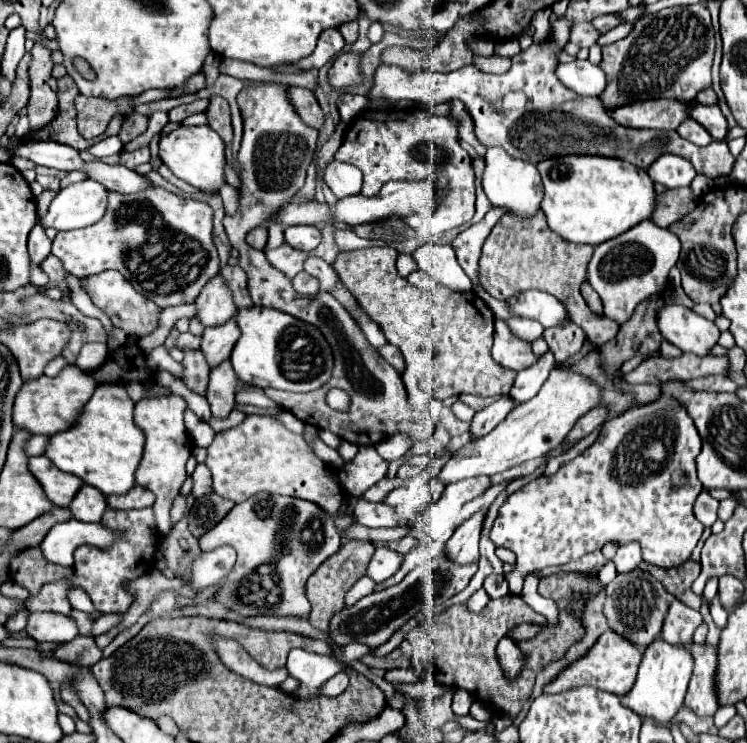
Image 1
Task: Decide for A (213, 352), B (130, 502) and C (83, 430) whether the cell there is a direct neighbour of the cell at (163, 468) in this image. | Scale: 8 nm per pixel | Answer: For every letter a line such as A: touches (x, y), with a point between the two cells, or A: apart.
A: apart
B: touches (150, 491)
C: touches (144, 442)

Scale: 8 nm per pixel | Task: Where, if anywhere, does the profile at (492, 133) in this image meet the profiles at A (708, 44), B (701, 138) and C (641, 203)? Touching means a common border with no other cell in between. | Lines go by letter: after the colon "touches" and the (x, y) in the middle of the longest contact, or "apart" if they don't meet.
A: touches (603, 104)
B: touches (691, 141)
C: touches (596, 155)

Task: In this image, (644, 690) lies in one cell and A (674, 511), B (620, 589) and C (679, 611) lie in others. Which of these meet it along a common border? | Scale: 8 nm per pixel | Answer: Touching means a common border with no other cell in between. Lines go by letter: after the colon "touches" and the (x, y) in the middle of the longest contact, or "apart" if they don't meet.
A: apart
B: touches (650, 643)
C: touches (672, 644)

